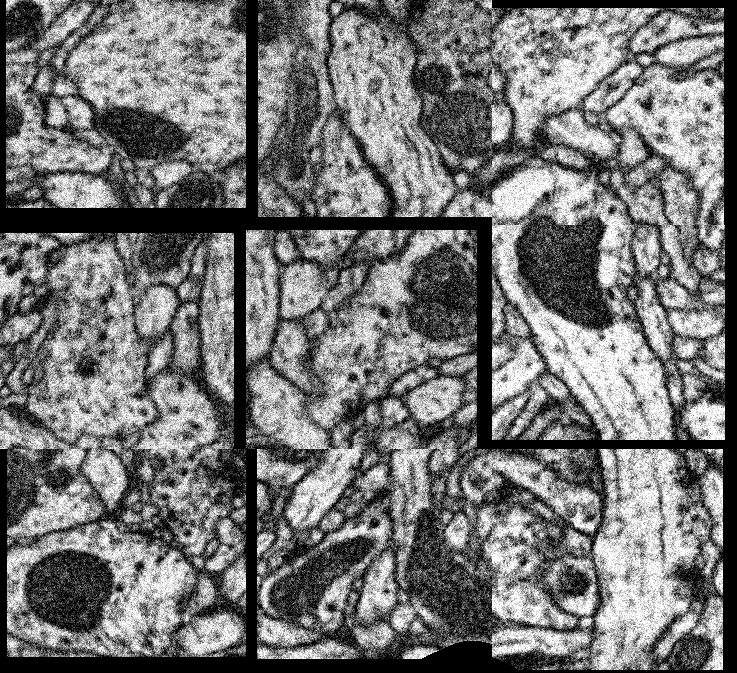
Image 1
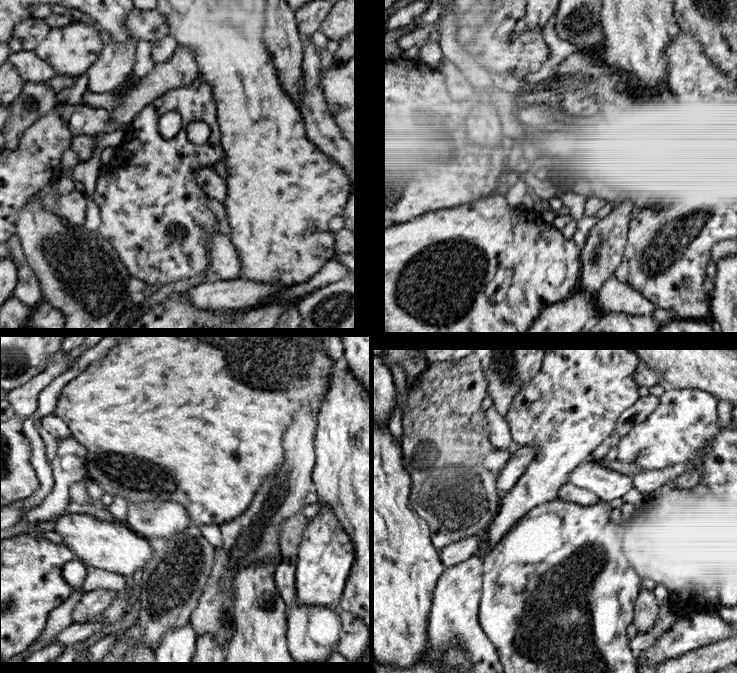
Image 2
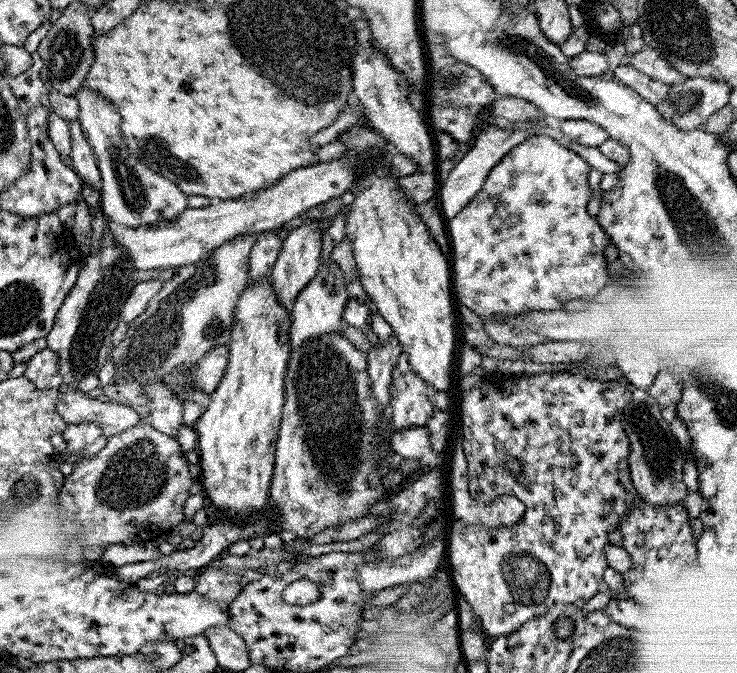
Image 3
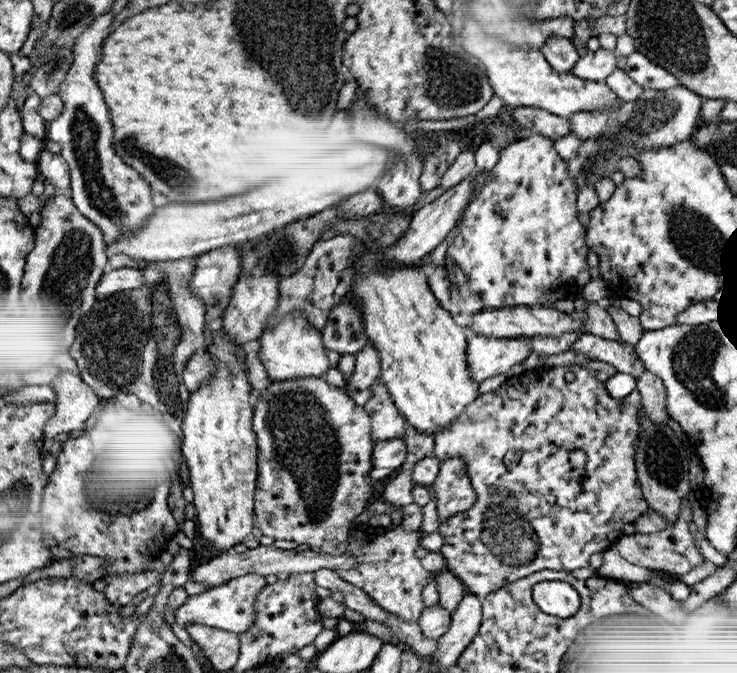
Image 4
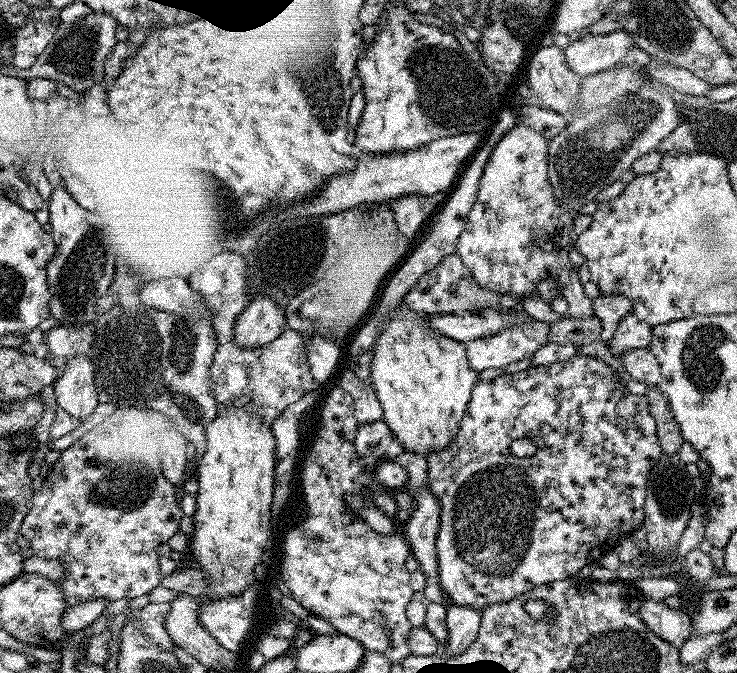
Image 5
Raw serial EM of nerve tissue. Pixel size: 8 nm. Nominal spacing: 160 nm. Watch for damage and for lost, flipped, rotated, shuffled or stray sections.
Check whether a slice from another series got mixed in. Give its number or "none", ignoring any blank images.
none

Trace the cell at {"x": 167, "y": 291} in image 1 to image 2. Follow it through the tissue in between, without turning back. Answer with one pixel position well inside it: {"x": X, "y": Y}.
{"x": 173, "y": 656}

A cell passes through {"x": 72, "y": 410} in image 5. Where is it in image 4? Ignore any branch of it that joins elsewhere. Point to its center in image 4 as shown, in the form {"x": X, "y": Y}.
{"x": 76, "y": 399}

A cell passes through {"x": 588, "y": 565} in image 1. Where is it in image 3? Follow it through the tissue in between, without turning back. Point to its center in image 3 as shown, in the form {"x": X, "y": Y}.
{"x": 626, "y": 613}

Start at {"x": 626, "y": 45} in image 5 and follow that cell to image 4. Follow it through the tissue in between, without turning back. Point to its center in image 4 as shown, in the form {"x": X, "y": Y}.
{"x": 599, "y": 66}

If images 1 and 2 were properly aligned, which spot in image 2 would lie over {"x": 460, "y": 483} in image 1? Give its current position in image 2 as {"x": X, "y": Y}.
{"x": 75, "y": 156}

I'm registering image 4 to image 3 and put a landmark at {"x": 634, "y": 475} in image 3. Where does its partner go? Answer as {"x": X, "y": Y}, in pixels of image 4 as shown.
{"x": 639, "y": 462}

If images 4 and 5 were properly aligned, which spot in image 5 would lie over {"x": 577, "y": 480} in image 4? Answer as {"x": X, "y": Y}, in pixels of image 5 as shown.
{"x": 577, "y": 487}

